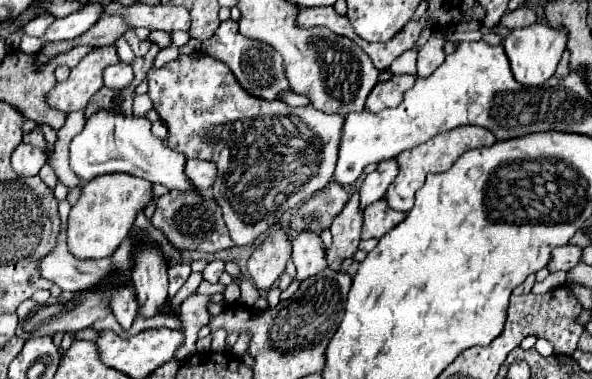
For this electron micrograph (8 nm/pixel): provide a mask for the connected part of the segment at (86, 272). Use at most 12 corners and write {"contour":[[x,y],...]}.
{"contour":[[68,200],[58,203],[62,228],[40,274],[78,292],[110,276],[108,258],[80,260],[66,244]]}

